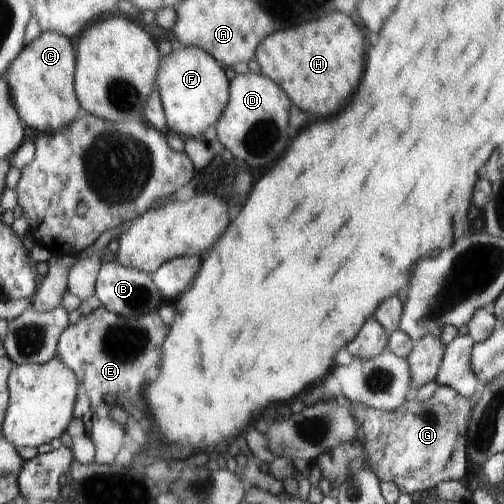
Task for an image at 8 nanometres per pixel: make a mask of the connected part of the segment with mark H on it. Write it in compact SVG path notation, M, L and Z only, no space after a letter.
M332 12L324 18L266 35L255 56L263 74L276 82L300 110L328 118L358 90L364 68L364 38L350 16Z

